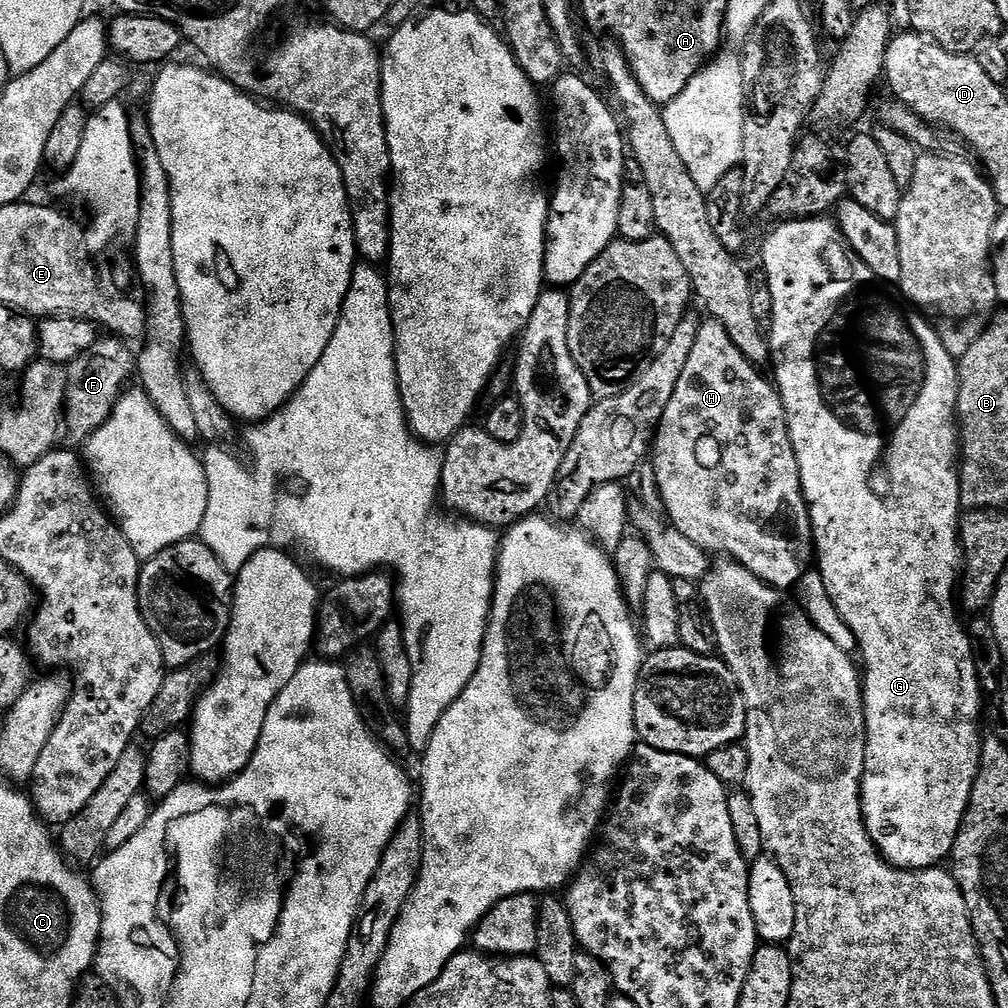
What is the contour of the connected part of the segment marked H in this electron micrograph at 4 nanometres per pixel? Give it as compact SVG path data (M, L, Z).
M711 318L705 319L698 330L698 338L694 338L694 350L690 350L690 358L686 358L686 367L682 369L682 378L678 378L678 387L674 390L674 398L670 398L670 406L666 406L666 414L662 414L660 427L654 437L654 455L651 457L654 470L657 472L658 490L661 492L662 502L665 503L665 513L673 528L676 528L690 542L694 542L709 554L719 554L721 557L735 560L750 574L754 574L764 584L772 588L788 590L788 587L799 585L805 572L809 571L810 561L814 556L812 543L812 523L808 517L808 507L802 494L798 462L794 454L794 446L790 442L788 423L784 407L780 401L780 394L771 383L764 381L759 367L751 364L730 342L730 334L726 334L724 327Z

